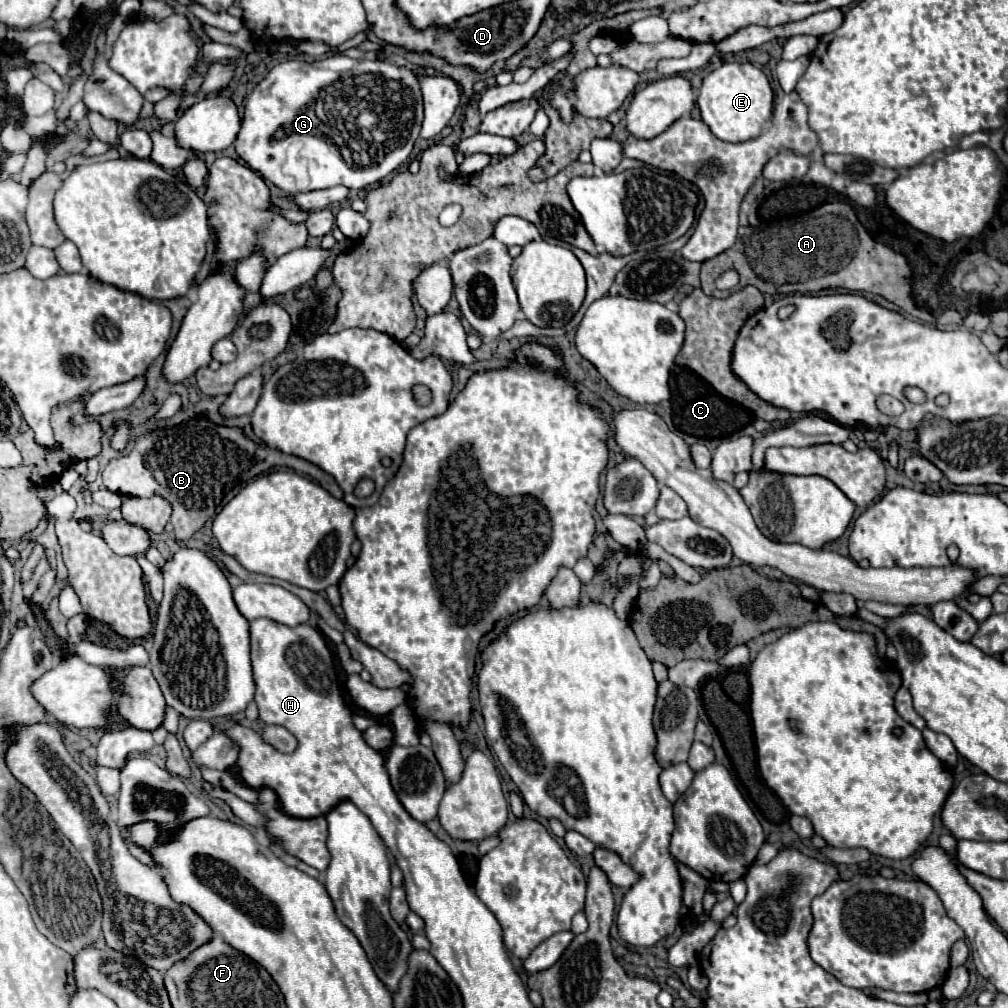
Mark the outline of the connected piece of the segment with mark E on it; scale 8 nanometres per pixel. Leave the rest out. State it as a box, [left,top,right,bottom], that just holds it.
[698,63,774,141]

